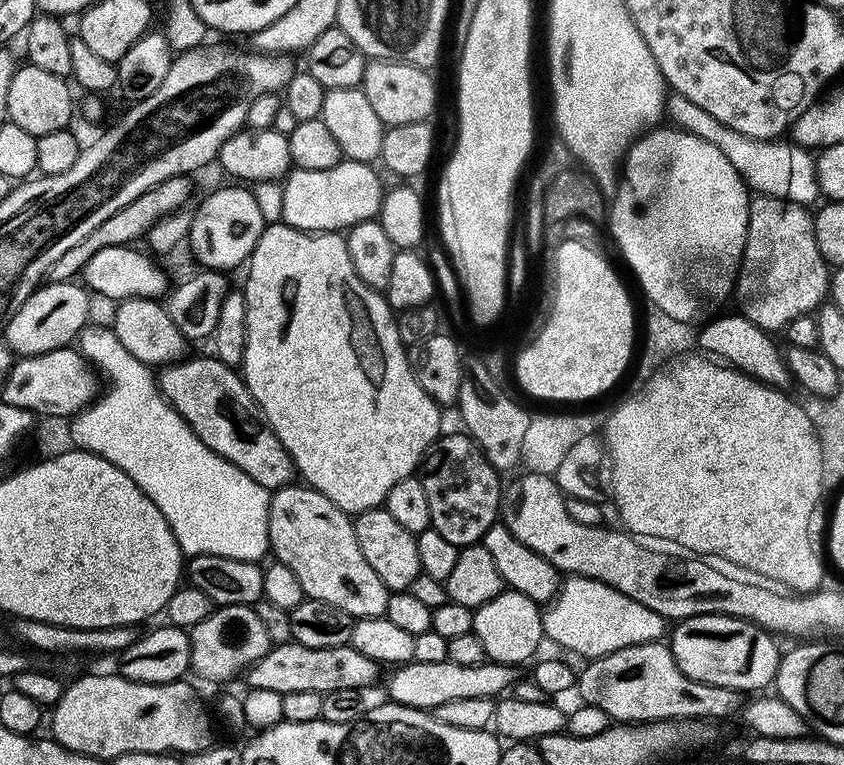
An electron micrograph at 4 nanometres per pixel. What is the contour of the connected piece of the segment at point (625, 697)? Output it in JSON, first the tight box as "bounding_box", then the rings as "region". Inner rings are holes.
{"bounding_box":[578,642,742,722],"region":[[[664,642],[635,644],[622,650],[614,650],[605,656],[598,656],[587,661],[584,669],[578,672],[578,690],[580,700],[604,710],[612,722],[647,722],[649,720],[698,720],[713,722],[734,716],[742,706],[741,693],[735,688],[714,686],[710,682],[698,682],[690,674],[682,674],[674,658],[671,647]]]}

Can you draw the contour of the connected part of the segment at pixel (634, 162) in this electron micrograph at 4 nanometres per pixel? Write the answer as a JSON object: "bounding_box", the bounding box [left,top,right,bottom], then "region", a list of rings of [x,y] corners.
{"bounding_box":[610,126,750,322],"region":[[[657,126],[644,133],[626,153],[626,159],[622,164],[622,175],[618,180],[618,187],[615,189],[616,201],[610,204],[610,220],[612,216],[612,236],[620,247],[626,263],[632,267],[640,288],[649,296],[651,303],[658,310],[666,310],[666,314],[672,315],[679,320],[696,322],[696,319],[707,310],[711,304],[724,300],[733,295],[736,286],[736,274],[740,271],[740,259],[744,257],[744,243],[746,242],[746,230],[748,229],[748,206],[750,203],[750,189],[744,183],[744,179],[730,166],[726,154],[718,150],[710,142],[698,138],[689,132],[682,132],[675,126]]]}

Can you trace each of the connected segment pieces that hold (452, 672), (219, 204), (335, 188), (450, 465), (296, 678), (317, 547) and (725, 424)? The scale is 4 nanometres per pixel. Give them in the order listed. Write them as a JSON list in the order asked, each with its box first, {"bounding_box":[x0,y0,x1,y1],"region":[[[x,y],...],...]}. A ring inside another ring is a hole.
[{"bounding_box":[387,659,518,710],"region":[[[447,659],[442,662],[401,664],[393,672],[396,673],[388,680],[387,699],[394,704],[405,704],[407,708],[421,710],[435,710],[438,706],[442,706],[442,702],[455,702],[457,698],[500,698],[511,689],[518,679],[517,669],[511,664],[485,662],[478,666],[454,666],[454,662]]]},{"bounding_box":[186,186,266,270],"region":[[[244,186],[220,188],[212,192],[192,212],[192,224],[186,239],[192,247],[197,265],[208,270],[229,270],[245,263],[266,227],[253,191]],[[244,188],[247,188],[244,189]]]},{"bounding_box":[281,159,356,232],"region":[[[348,159],[328,170],[291,169],[283,183],[281,221],[303,232],[344,232],[356,225],[356,204],[348,200]]]},{"bounding_box":[420,432,502,549],"region":[[[447,432],[428,449],[422,461],[420,481],[422,490],[426,490],[426,502],[430,505],[431,528],[462,549],[481,543],[486,530],[497,523],[502,499],[502,476],[467,432]]]},{"bounding_box":[246,642,382,694],"region":[[[295,642],[286,644],[273,644],[268,652],[258,658],[246,670],[246,682],[248,688],[258,690],[274,690],[278,694],[321,694],[330,690],[365,690],[382,672],[382,666],[374,658],[366,658],[366,654],[358,654],[358,650],[352,648],[351,643],[342,646],[326,646],[315,648],[314,646],[302,646]]]},{"bounding_box":[268,486,388,618],"region":[[[289,486],[275,489],[268,502],[268,546],[273,556],[279,563],[290,566],[294,570],[298,582],[302,582],[302,590],[309,600],[326,602],[353,618],[366,616],[383,616],[388,601],[388,588],[374,574],[370,562],[366,562],[362,549],[358,546],[358,538],[354,534],[354,520],[349,513],[344,512],[330,498],[321,492],[316,492],[310,487]]]},{"bounding_box":[602,354,825,594],"region":[[[685,354],[675,360],[668,361],[668,363],[665,364],[663,368],[656,369],[655,372],[651,373],[651,375],[645,379],[648,381],[646,381],[645,384],[641,386],[640,393],[638,393],[637,396],[632,396],[629,398],[629,400],[622,401],[621,404],[618,405],[617,408],[609,414],[608,420],[606,416],[606,419],[603,421],[602,433],[604,432],[604,436],[602,435],[602,443],[606,449],[607,459],[610,461],[610,472],[612,468],[610,496],[613,496],[613,498],[616,499],[616,512],[618,515],[620,515],[621,520],[619,523],[623,525],[623,527],[627,529],[631,535],[637,538],[647,538],[649,541],[669,540],[670,543],[677,544],[677,546],[680,548],[685,548],[685,550],[680,549],[685,553],[695,554],[700,558],[716,558],[712,556],[721,556],[722,559],[729,560],[730,563],[737,564],[738,567],[745,568],[745,570],[748,572],[757,572],[757,574],[760,575],[757,577],[763,578],[765,581],[771,582],[773,585],[783,586],[785,589],[791,590],[793,593],[807,594],[817,591],[817,589],[823,585],[820,583],[822,583],[824,580],[824,564],[822,561],[820,561],[819,554],[816,553],[814,549],[812,549],[812,540],[810,537],[808,537],[808,527],[810,527],[812,524],[812,515],[815,514],[816,503],[818,503],[820,500],[820,488],[823,489],[825,487],[825,483],[824,475],[822,474],[822,450],[820,449],[820,443],[818,442],[816,431],[812,425],[811,415],[809,415],[805,409],[803,412],[803,410],[800,409],[799,406],[796,405],[790,397],[784,396],[788,394],[785,394],[783,391],[781,391],[781,389],[773,388],[766,384],[761,384],[759,380],[753,380],[752,377],[745,376],[743,372],[740,372],[736,368],[729,368],[727,364],[723,362],[717,362],[715,359],[709,358],[707,355],[692,355],[693,354]]]}]

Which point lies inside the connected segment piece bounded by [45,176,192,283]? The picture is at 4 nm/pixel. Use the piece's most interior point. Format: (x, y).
(133, 221)

